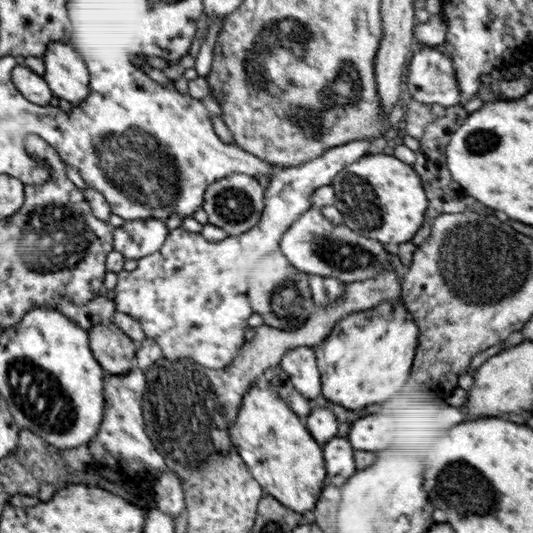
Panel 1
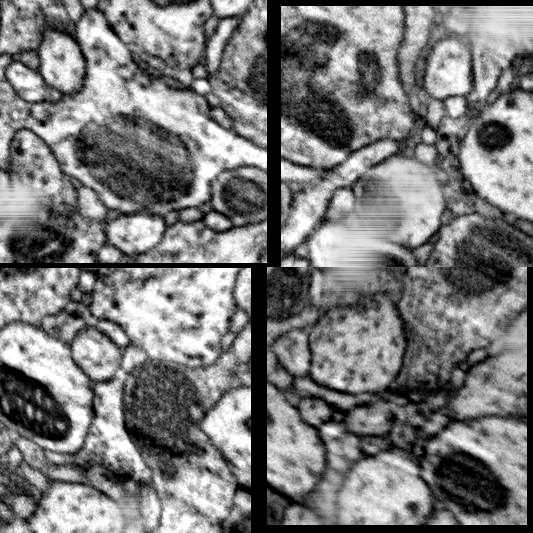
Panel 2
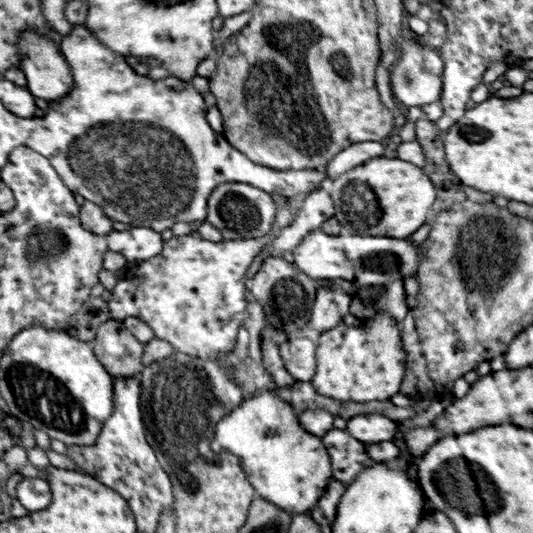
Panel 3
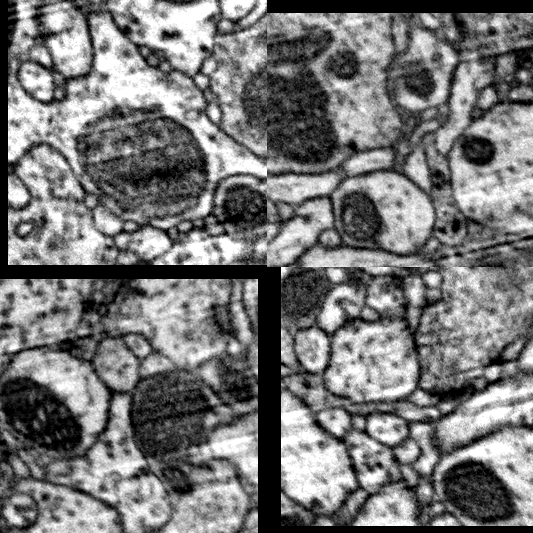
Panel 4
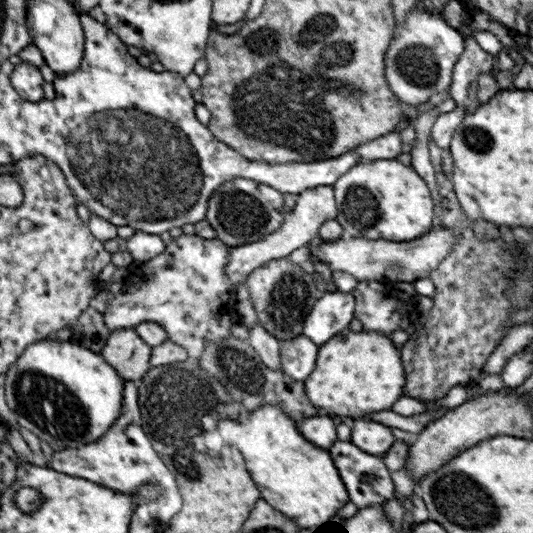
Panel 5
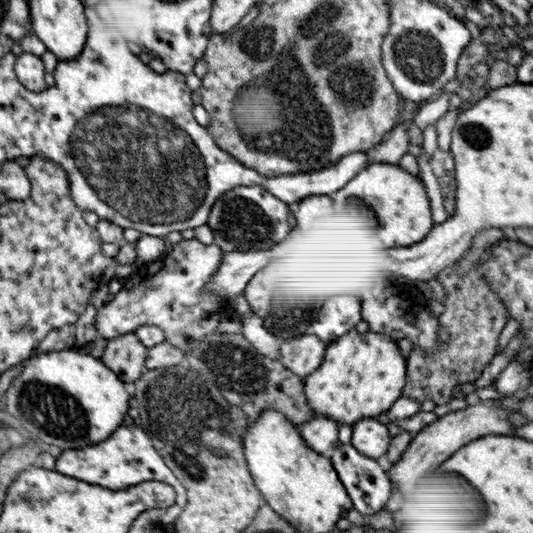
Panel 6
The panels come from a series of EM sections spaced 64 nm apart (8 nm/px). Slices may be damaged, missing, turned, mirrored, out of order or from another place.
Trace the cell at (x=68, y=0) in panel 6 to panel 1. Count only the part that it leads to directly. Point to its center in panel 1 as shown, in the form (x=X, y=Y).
(x=68, y=73)

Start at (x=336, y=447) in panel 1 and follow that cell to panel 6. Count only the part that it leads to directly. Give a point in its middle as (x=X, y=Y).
(x=369, y=489)

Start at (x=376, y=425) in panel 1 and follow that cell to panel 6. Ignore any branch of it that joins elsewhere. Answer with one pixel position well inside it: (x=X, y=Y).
(x=372, y=439)

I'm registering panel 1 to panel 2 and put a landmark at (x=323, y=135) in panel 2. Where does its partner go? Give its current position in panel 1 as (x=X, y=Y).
(x=300, y=133)

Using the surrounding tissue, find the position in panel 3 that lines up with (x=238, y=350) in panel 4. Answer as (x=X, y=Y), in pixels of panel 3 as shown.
(x=248, y=337)

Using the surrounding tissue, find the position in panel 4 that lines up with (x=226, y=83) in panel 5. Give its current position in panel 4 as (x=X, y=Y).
(x=234, y=81)

